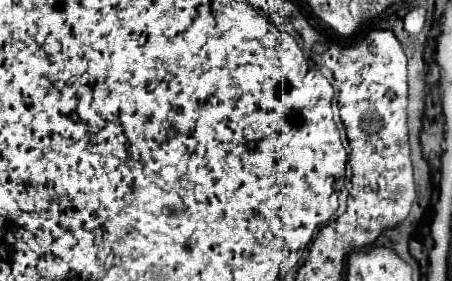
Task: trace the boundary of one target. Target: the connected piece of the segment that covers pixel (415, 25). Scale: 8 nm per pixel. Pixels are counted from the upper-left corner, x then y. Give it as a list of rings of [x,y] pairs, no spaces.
[[[414,7],[414,9],[410,9],[410,11],[404,15],[404,29],[406,29],[408,33],[412,33],[412,35],[420,33],[422,27],[424,27],[424,15],[426,15],[424,7]]]

